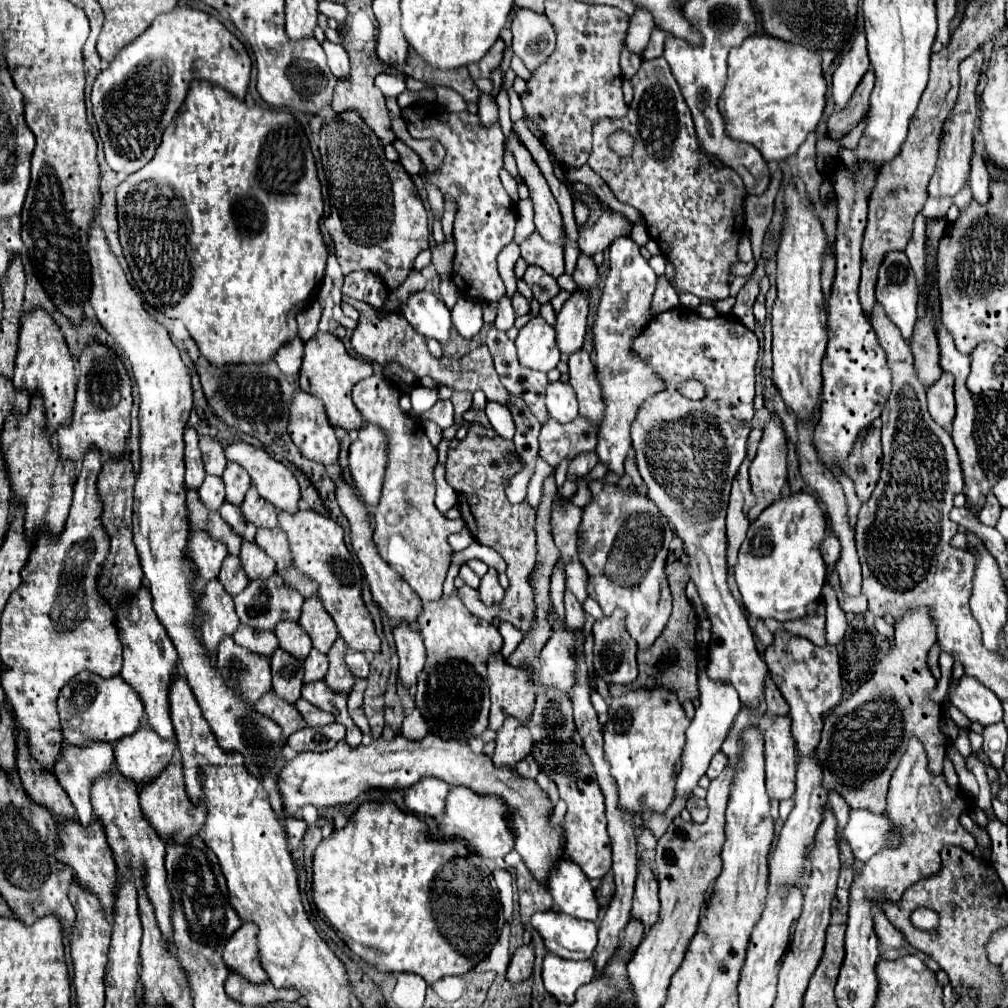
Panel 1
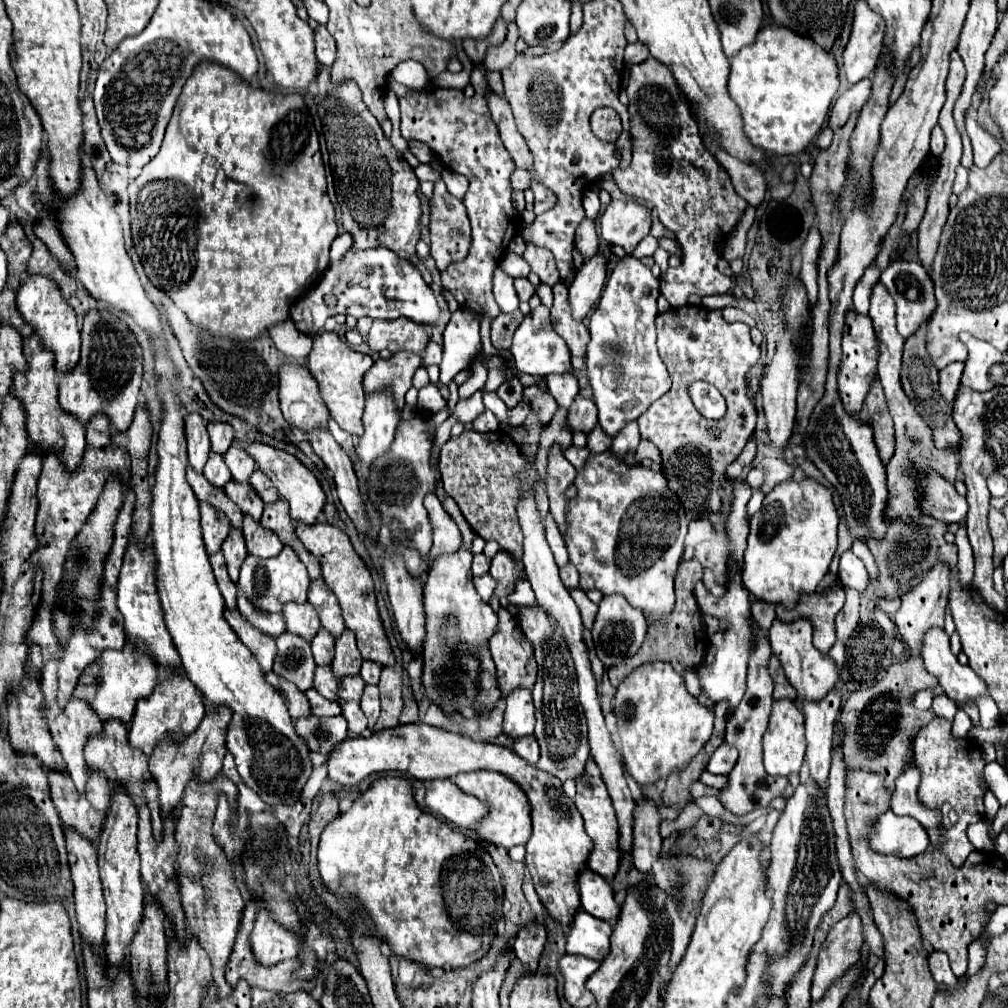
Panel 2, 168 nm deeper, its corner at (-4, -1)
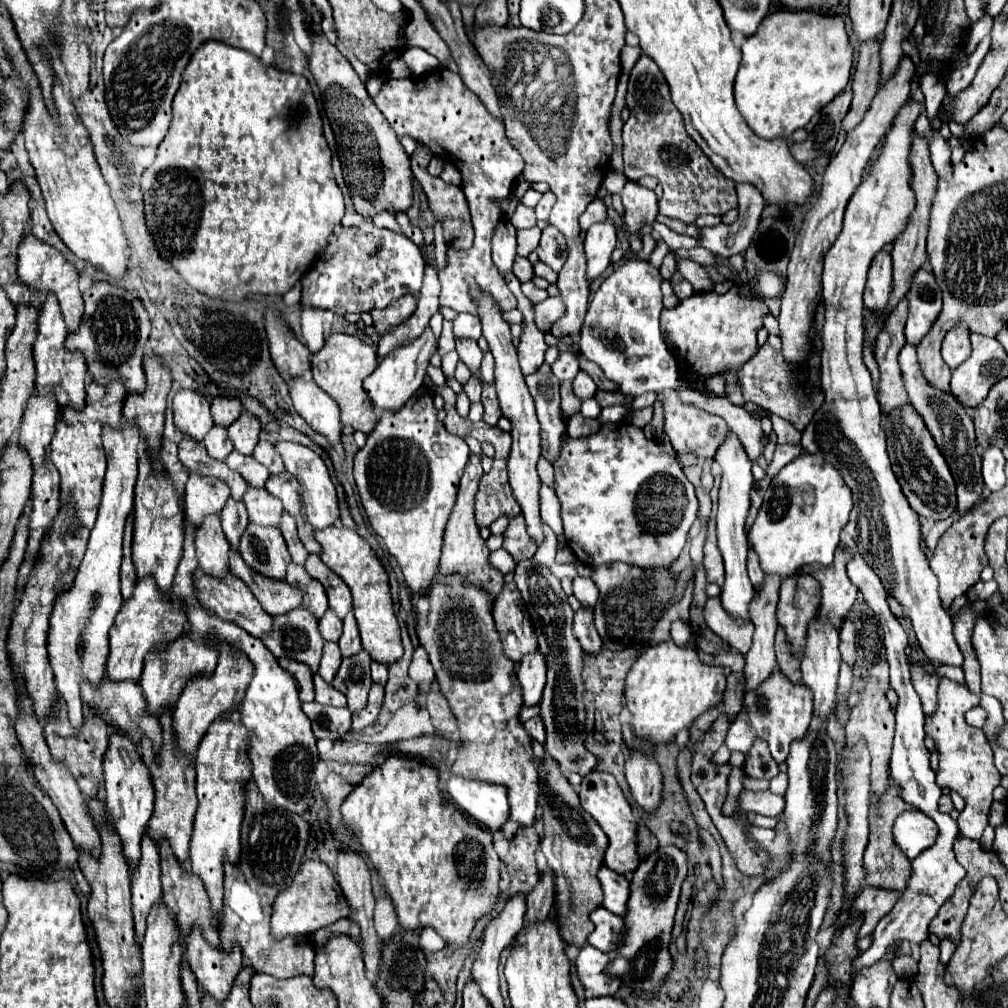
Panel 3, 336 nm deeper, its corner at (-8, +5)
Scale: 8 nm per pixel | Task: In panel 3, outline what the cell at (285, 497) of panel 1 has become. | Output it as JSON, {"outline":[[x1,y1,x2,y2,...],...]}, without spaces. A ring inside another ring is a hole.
{"outline":[[277,441,275,449,283,459,285,471,291,475,297,475,297,479,299,479,301,497,303,497,303,505,305,505,305,513,307,513,309,523,315,529,325,529,325,527,333,525,339,517,337,493,335,493,335,485,331,483,331,477,329,477,329,471,327,471,327,465,323,463,323,459,317,453,313,453,309,447,289,443,289,441]]}

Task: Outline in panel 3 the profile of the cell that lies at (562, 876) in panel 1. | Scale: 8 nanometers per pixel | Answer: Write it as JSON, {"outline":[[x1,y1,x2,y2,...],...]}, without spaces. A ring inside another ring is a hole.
{"outline":[[601,867,597,877,603,887,603,907,615,915,625,915,629,899,629,881,623,875,611,871,609,867]]}

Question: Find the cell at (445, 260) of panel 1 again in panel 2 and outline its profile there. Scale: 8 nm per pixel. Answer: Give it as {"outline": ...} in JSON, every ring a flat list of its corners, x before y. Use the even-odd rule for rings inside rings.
{"outline":[[443,181,435,183,433,189,433,197,429,201,431,205,431,223,429,223,429,235,431,235,431,257,437,263,437,269,443,271,449,263,465,259,469,253,469,245,471,245,471,227,469,227,469,217,465,213,465,205,463,201,455,199]]}

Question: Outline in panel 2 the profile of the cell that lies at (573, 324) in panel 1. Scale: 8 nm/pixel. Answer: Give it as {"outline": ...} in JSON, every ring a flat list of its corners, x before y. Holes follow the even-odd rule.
{"outline":[[595,253,587,261,583,261,581,269,577,271,569,287,569,301,575,319,583,321,593,303,599,299,605,279,607,279,607,259,601,253]]}

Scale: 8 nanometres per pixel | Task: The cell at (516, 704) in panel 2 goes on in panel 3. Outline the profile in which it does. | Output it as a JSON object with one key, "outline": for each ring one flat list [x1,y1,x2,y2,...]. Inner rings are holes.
{"outline":[[541,653,535,655,525,655,519,669,517,669,517,679,523,689,523,705,533,707,539,703,543,687,545,687,545,673,547,665]]}

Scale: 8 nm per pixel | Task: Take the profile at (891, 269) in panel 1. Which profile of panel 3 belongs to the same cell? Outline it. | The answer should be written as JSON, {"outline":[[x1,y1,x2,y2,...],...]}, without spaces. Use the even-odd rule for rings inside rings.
{"outline":[[919,269,911,279,905,299,909,301,905,337,907,343,919,345,923,335,931,329,933,321,941,313,941,291,933,273]]}

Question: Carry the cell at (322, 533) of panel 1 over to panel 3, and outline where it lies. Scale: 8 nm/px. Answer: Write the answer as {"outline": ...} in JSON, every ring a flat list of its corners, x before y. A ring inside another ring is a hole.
{"outline":[[331,525,327,529,315,531,315,539,323,547,323,553,321,553,323,563,333,573,337,573,345,581,345,585,351,589,353,613,355,613,355,619,357,619,357,625,361,631,363,649,377,663,385,663,385,665,395,663,403,655,403,645,401,645,401,635,399,635,401,633,399,623,393,613,389,579,387,579,387,573,385,573,381,561,371,551,367,541,361,539,353,529]]}

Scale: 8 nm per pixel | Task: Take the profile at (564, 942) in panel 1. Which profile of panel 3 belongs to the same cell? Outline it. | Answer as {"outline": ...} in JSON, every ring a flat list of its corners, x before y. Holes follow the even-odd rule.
{"outline":[[597,907,589,915,589,919,595,925,595,929,593,929,593,933,589,933,587,943,593,945,599,951,605,951,605,953,617,949,619,935,623,931,623,917,617,917,611,911,607,911,603,907]]}

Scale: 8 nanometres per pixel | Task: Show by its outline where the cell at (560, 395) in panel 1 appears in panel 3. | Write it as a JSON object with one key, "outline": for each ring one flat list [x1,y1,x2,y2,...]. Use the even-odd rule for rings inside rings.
{"outline":[[563,347,563,349,561,349,559,359,557,359,551,367,553,367,553,375,555,375,559,381,573,381,575,375,579,373,577,355,575,355,569,347]]}

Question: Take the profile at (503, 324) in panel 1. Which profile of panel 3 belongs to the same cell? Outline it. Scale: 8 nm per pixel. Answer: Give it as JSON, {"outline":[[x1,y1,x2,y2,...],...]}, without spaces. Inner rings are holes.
{"outline":[[501,221,493,235,493,263,505,279,513,269,515,259,515,227,509,221]]}

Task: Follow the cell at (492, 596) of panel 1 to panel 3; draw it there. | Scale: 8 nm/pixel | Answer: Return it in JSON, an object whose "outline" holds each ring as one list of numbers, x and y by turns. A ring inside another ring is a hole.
{"outline":[[523,515,509,521,509,527,503,533,503,549,515,559,515,563,521,563,523,559,531,559,535,555,537,547,527,535]]}

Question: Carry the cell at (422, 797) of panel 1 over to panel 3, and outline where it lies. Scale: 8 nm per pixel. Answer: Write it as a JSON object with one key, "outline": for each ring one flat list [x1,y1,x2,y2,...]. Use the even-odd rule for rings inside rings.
{"outline":[[451,777,447,781,447,795,459,809,463,809,491,831,501,829,509,817,507,791,503,787]]}

